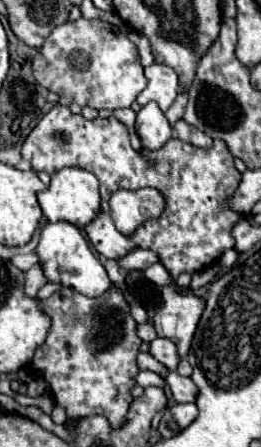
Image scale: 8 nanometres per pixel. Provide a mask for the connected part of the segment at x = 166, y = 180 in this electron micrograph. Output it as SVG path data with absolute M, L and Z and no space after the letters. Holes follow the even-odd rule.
M58 104L28 134L22 146L22 158L28 160L34 170L44 170L48 174L66 166L76 166L92 172L100 180L100 214L84 230L92 246L104 258L120 258L134 248L152 250L176 280L182 272L192 274L210 266L228 248L234 248L236 240L232 228L242 216L234 212L228 202L234 196L242 174L236 170L232 152L224 140L214 140L210 148L198 148L178 138L170 138L160 150L134 150L128 128L114 116L86 120ZM144 186L162 192L164 212L150 222L142 222L134 234L126 236L112 224L108 200L120 188L138 190Z

